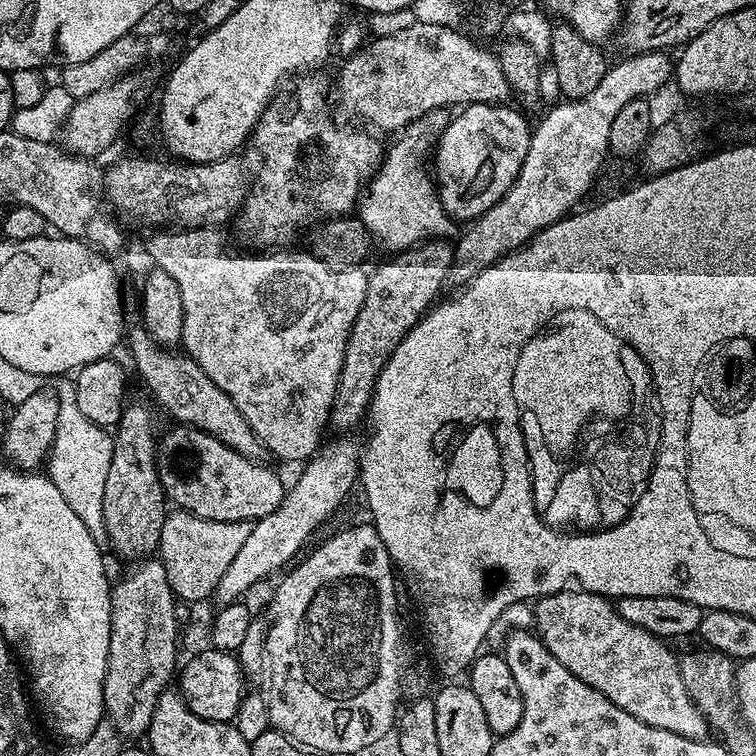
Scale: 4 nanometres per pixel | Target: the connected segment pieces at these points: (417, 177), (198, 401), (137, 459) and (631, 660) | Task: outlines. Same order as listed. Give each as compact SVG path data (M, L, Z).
M435 110L433 112L429 112L426 118L420 120L413 120L411 124L408 125L407 128L403 129L399 133L398 139L400 141L397 142L393 148L389 147L387 149L386 155L380 165L379 168L376 169L371 180L368 181L359 201L358 201L358 219L361 223L364 224L364 229L367 230L368 233L372 235L373 241L377 245L380 244L384 248L389 248L389 253L395 254L397 252L403 252L405 248L413 248L417 244L423 244L430 240L447 240L451 241L453 238L459 237L462 228L459 223L453 217L448 215L448 211L442 206L442 202L440 201L439 191L434 183L433 177L430 175L430 168L424 165L424 158L433 151L434 141L437 139L439 133L443 132L444 126L446 123L446 116L443 116L445 113L440 110Z
M143 326L129 327L126 344L127 340L137 374L144 379L144 384L152 391L153 398L173 416L173 421L198 427L252 460L259 461L262 454L265 455L264 445L256 437L254 430L250 430L250 422L242 418L242 410L234 406L231 398L217 384L210 382L197 360L193 360L183 351L155 344L151 334Z
M125 403L124 413L114 429L110 474L106 474L106 490L102 493L102 518L113 548L127 562L139 562L151 557L160 547L162 526L166 515L166 495L157 468L157 437L152 437L152 412L144 404Z
M565 590L540 597L534 611L534 628L546 650L566 670L582 678L586 686L606 694L614 706L634 714L646 726L658 726L658 730L670 730L670 734L682 734L682 738L703 740L709 735L704 716L686 694L686 686L682 686L677 653L672 653L668 649L671 647L661 637L650 634L650 630L626 622L609 597Z

